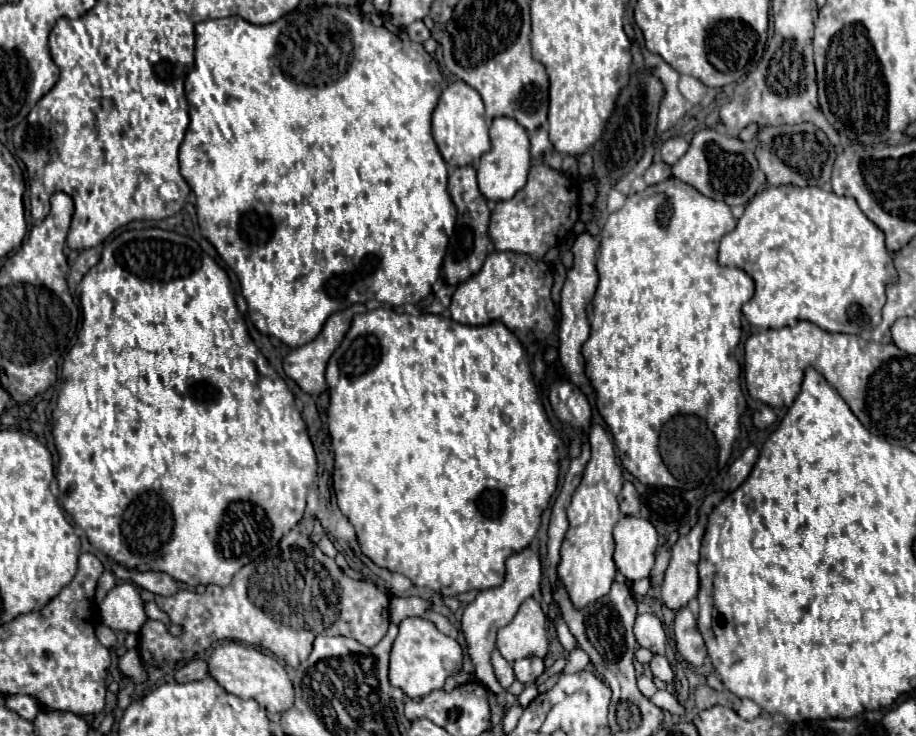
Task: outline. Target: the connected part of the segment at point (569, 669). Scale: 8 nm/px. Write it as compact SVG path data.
M576 648L568 654L568 662L566 662L562 674L572 674L576 670L584 670L588 664L590 664L590 658L580 648Z

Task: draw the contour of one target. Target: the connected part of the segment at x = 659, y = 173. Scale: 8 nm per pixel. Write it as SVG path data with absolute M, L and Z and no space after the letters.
M658 162L658 164L652 164L652 166L646 170L644 182L646 182L648 186L652 186L652 184L658 184L658 182L664 182L664 180L670 178L670 176L672 176L672 174L670 174L670 166L664 164L664 162Z

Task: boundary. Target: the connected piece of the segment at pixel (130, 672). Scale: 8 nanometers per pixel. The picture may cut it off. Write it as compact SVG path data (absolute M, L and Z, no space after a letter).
M128 650L118 664L120 672L128 678L132 678L134 682L144 682L146 680L146 672L144 672L144 662L138 654L138 650Z

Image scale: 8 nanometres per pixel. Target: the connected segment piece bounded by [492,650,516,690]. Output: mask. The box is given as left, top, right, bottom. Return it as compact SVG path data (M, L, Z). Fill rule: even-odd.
M494 650L494 654L492 654L492 664L494 664L494 672L496 672L498 682L502 684L502 688L504 688L504 690L508 690L508 688L512 686L512 682L516 680L516 678L514 678L512 664L510 664L510 662L506 662L506 660L500 656L500 652L498 652L498 650Z

